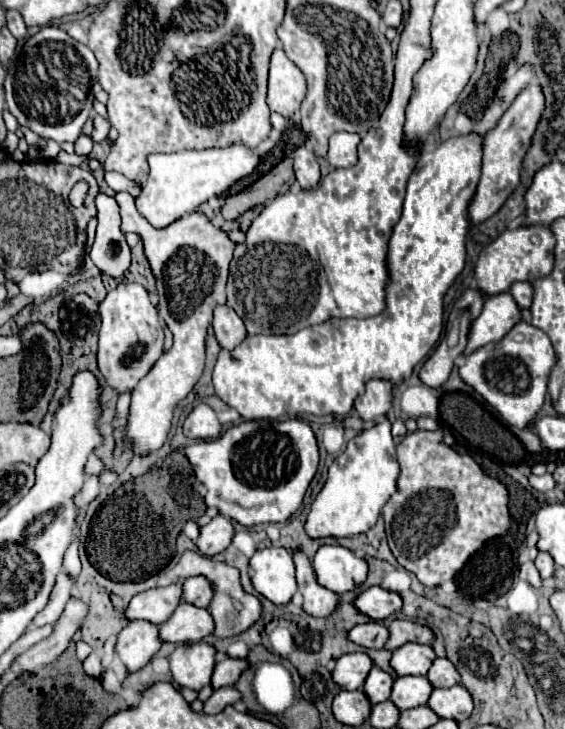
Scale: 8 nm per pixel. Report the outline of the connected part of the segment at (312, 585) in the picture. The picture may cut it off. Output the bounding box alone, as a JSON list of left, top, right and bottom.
[293,548,341,616]

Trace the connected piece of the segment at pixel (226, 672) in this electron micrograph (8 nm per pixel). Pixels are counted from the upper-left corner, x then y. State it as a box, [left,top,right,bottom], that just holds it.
[211,658,249,688]

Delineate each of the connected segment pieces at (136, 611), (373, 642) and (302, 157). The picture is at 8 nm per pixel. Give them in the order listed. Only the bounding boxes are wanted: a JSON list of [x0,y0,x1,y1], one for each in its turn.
[[125,580,181,626],[349,622,389,648],[293,146,319,188]]

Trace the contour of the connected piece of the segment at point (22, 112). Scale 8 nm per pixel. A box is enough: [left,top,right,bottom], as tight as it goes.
[3,26,97,144]

